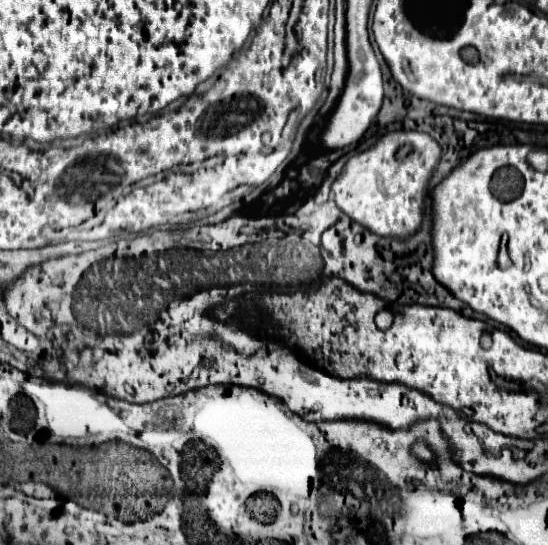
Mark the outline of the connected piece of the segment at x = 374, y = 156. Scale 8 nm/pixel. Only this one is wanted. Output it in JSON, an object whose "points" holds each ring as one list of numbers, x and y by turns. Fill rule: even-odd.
{"points":[[388,132,372,148,354,154,332,182,336,206,354,222,378,236,408,238,422,224,422,208,428,196,428,180,440,162,438,142,424,132]]}

